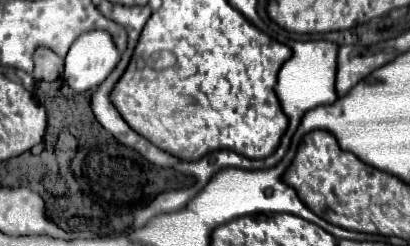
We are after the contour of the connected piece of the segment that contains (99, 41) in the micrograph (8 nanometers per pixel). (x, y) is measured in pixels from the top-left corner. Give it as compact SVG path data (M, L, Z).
M103 29L81 33L65 57L65 81L79 93L93 91L109 77L119 59L121 53L113 45L111 33Z

